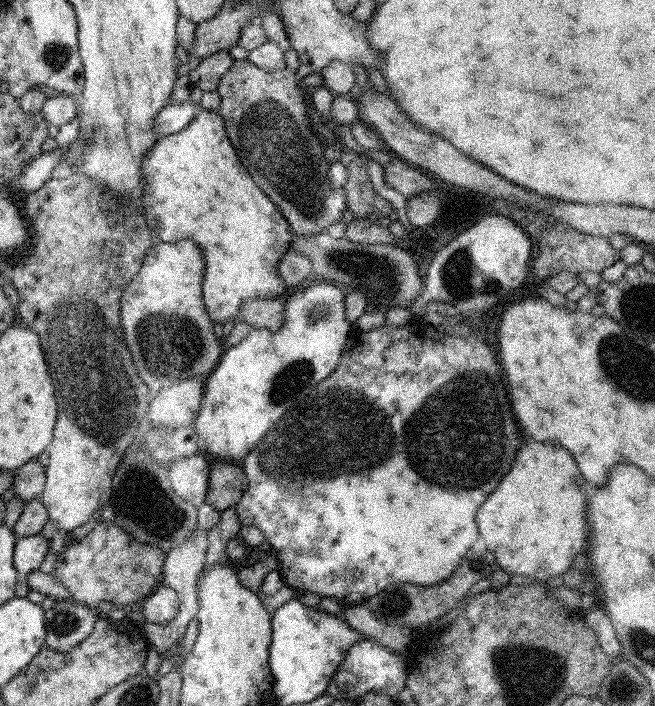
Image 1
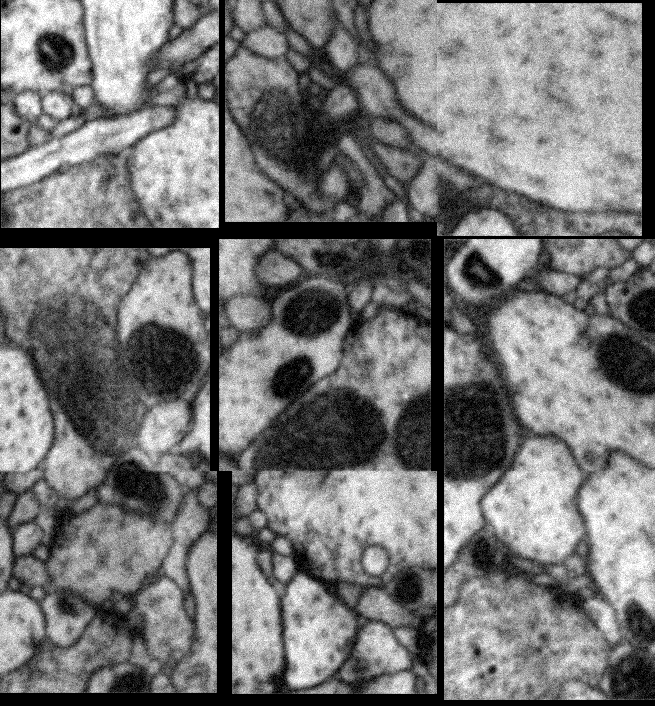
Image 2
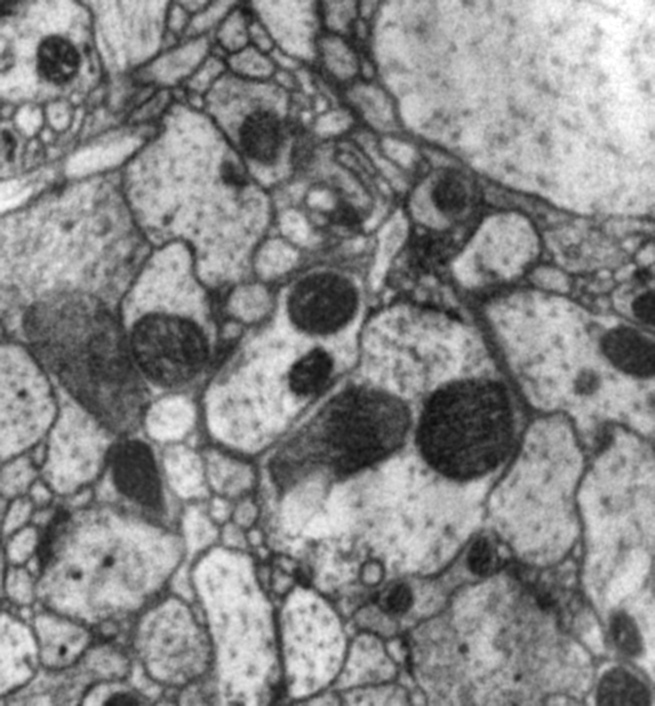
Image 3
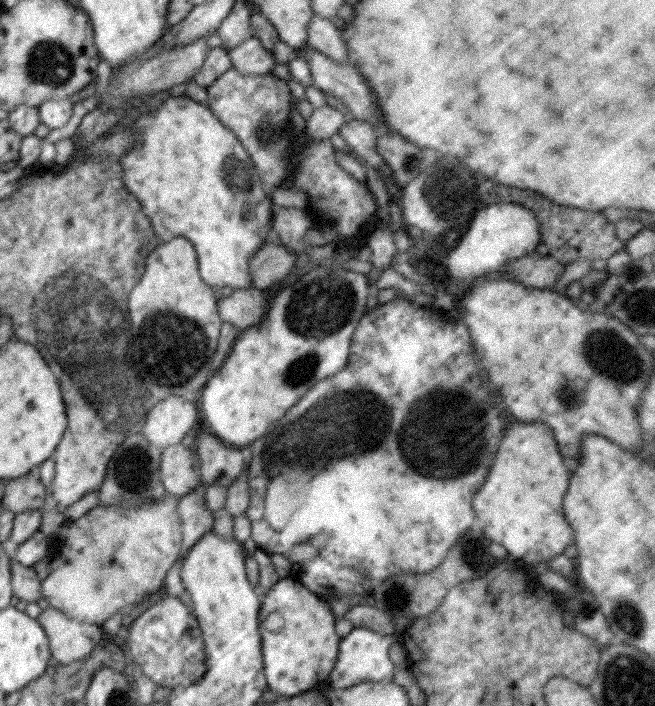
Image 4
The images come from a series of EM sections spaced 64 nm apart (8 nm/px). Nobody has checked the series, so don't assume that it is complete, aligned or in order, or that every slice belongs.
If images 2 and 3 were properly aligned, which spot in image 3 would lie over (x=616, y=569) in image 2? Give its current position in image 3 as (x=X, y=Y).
(x=609, y=580)

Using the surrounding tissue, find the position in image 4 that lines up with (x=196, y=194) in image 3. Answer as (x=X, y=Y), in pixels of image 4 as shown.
(x=202, y=194)

